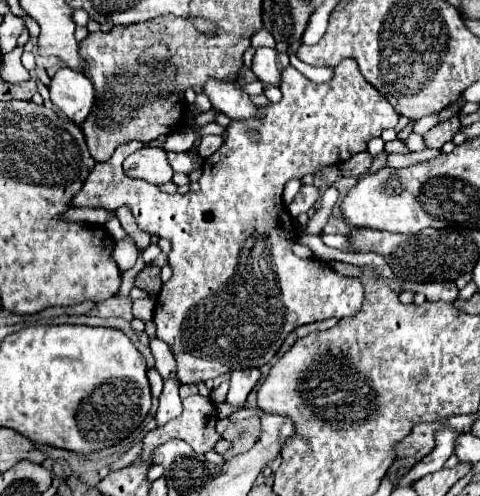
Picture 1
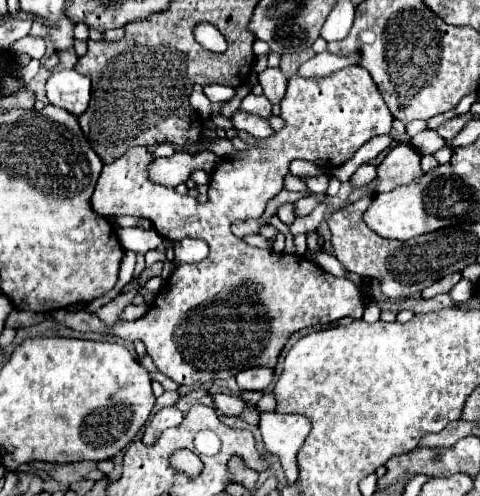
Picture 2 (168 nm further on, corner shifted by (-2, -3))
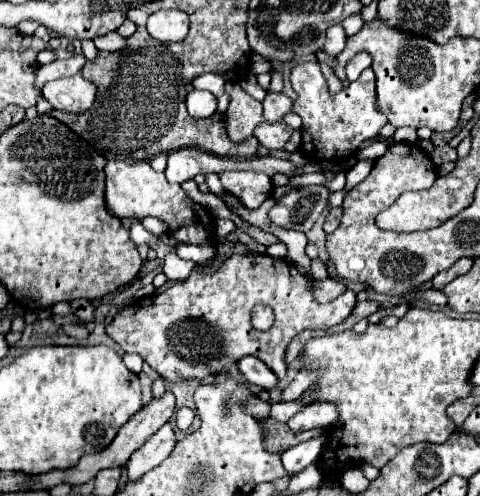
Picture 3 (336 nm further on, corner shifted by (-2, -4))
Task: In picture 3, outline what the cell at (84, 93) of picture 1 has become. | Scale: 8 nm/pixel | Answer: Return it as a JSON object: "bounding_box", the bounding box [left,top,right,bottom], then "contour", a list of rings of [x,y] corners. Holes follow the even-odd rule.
{"bounding_box":[43,74,95,114],"contour":[[[75,74],[47,82],[43,86],[43,96],[55,110],[79,114],[91,108],[95,100],[95,84],[85,80],[81,74]]]}

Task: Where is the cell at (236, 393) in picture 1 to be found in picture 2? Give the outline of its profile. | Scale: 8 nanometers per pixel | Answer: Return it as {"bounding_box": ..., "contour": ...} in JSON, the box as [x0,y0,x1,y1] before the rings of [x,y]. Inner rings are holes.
{"bounding_box":[237,367,273,391],"contour":[[[249,367],[237,375],[237,385],[243,391],[265,391],[273,381],[273,369],[269,367]]]}

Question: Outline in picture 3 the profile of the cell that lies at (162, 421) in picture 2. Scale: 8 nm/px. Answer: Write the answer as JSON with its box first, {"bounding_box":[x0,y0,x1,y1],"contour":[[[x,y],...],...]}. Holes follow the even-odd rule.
{"bounding_box":[127,424,175,480],"contour":[[[163,424],[129,460],[127,470],[129,470],[129,480],[141,478],[145,472],[161,464],[161,460],[167,458],[167,454],[175,446],[175,430],[173,424]]]}

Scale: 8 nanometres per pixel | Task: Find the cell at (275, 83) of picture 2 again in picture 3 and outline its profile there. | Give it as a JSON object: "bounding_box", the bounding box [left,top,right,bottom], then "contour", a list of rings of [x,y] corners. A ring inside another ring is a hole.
{"bounding_box":[263,92,291,122],"contour":[[[267,92],[263,108],[263,118],[267,122],[281,122],[283,114],[291,112],[291,98],[287,98],[283,92]]]}

